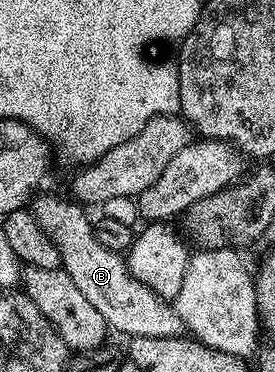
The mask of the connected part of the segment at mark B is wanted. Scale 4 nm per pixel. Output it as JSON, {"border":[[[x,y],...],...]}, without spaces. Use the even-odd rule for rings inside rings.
{"border":[[[41,192],[33,196],[30,202],[30,212],[50,235],[54,247],[58,247],[58,255],[63,269],[90,304],[98,310],[98,315],[108,324],[109,330],[125,333],[125,338],[134,337],[179,337],[185,332],[184,320],[180,318],[175,308],[169,302],[150,291],[146,283],[132,276],[128,270],[127,260],[121,254],[110,251],[98,243],[93,218],[88,218],[83,204],[75,200],[67,201],[64,197],[55,197],[52,193]]]}

